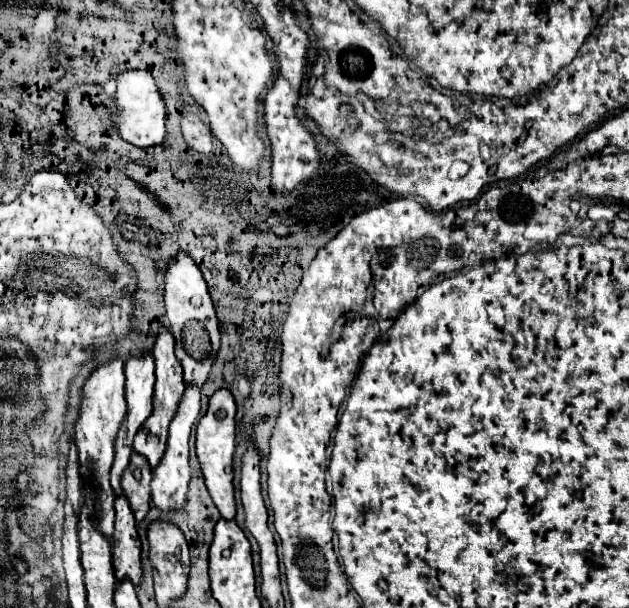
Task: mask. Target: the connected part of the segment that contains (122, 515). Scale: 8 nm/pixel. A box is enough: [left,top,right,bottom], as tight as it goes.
[112,499,140,585]

